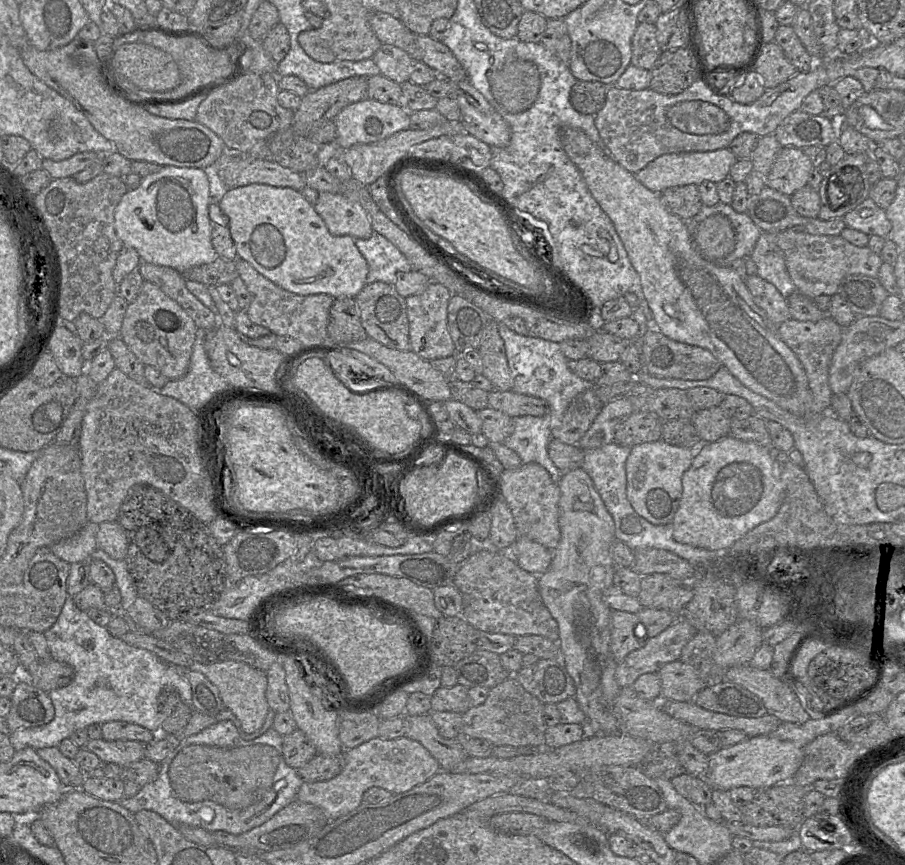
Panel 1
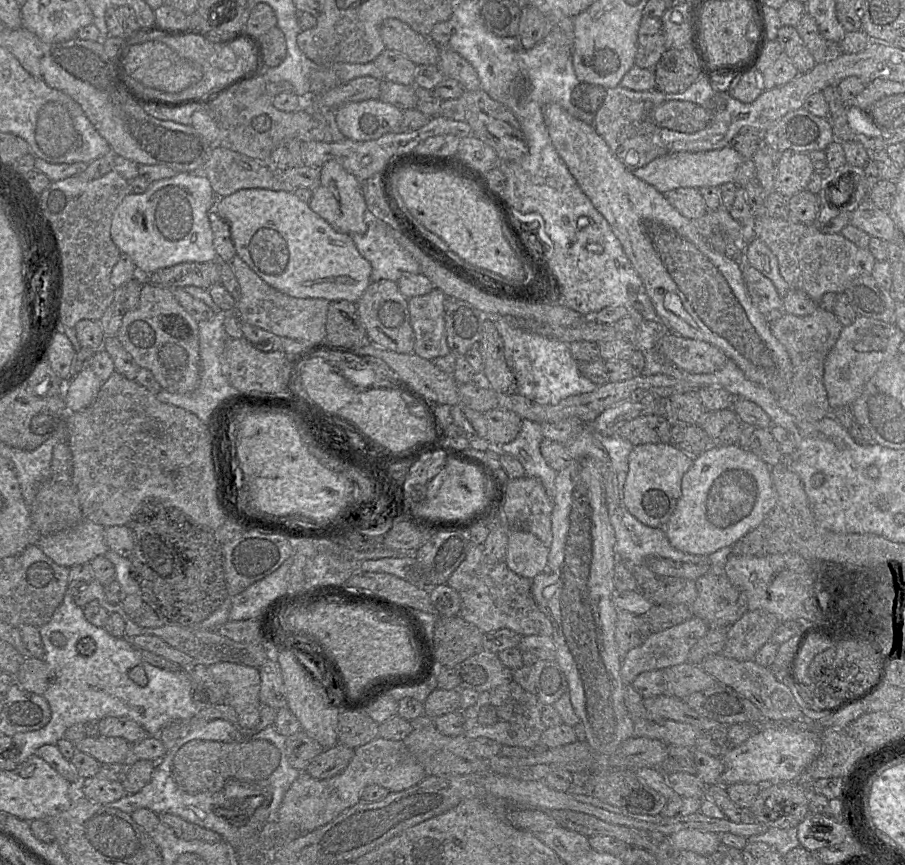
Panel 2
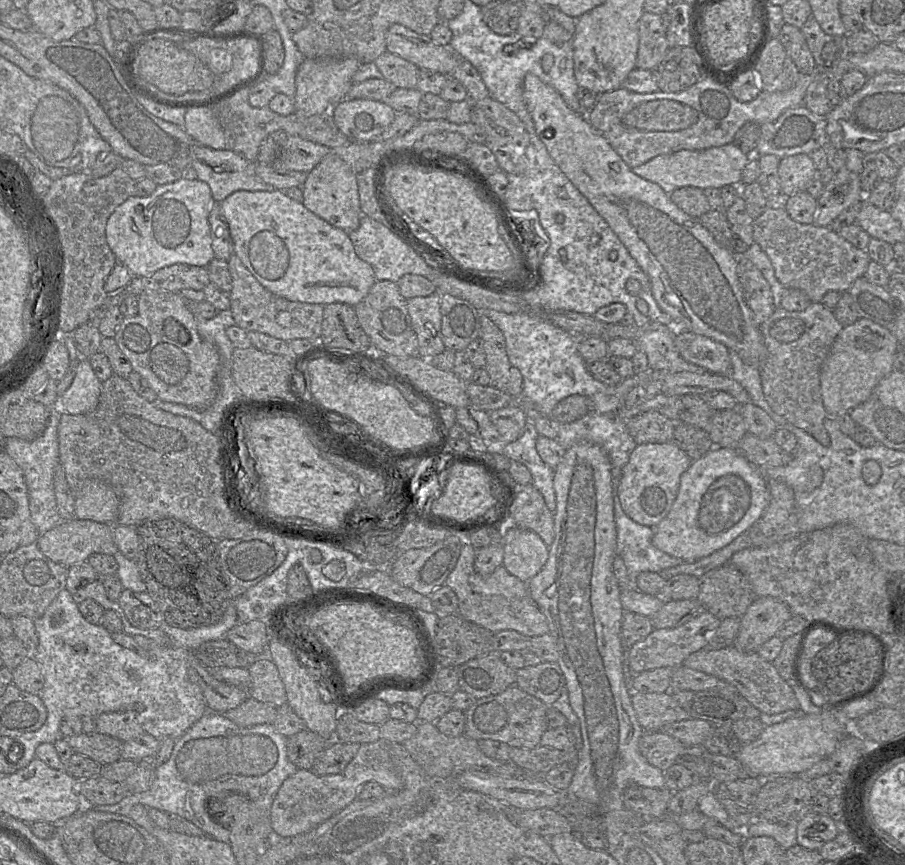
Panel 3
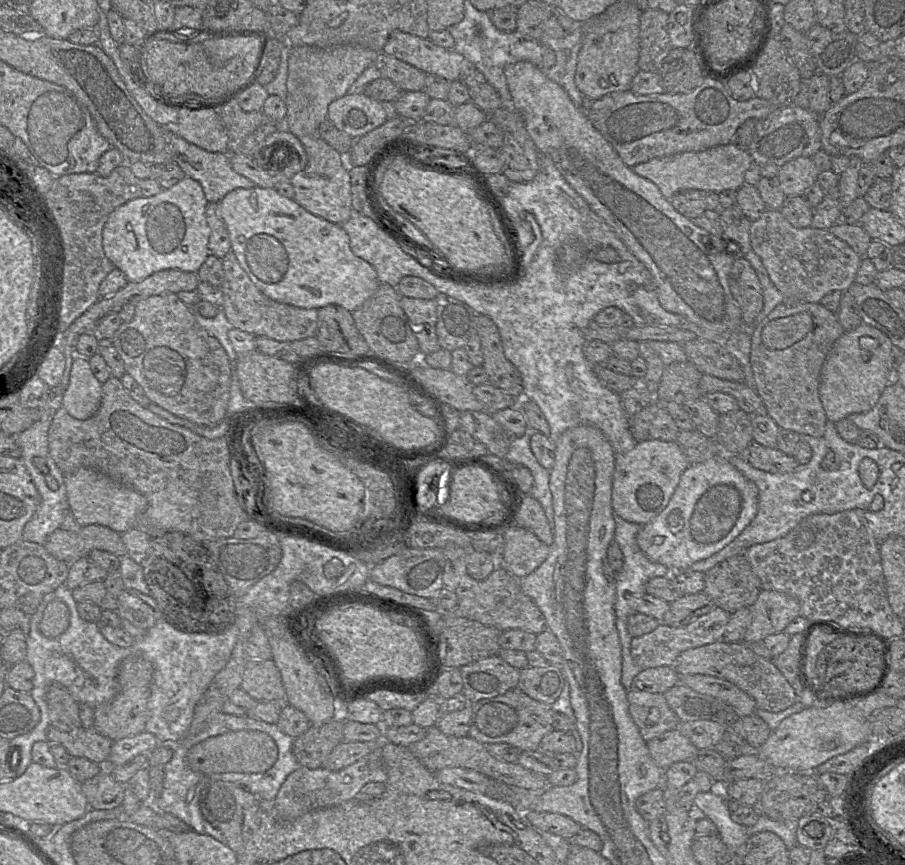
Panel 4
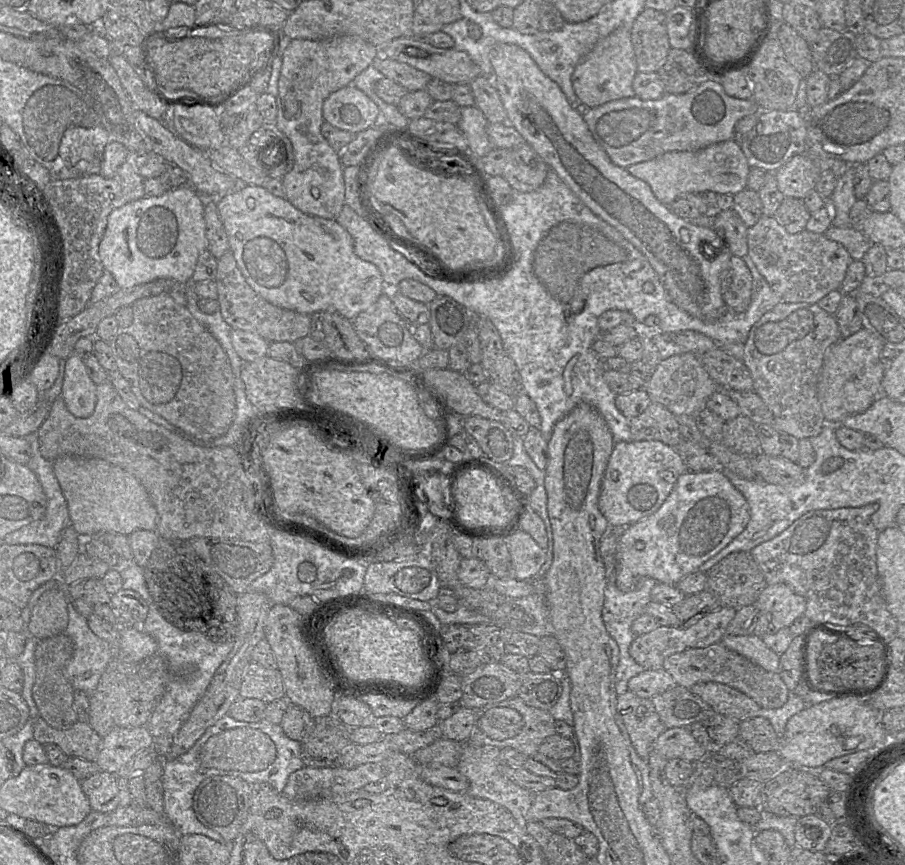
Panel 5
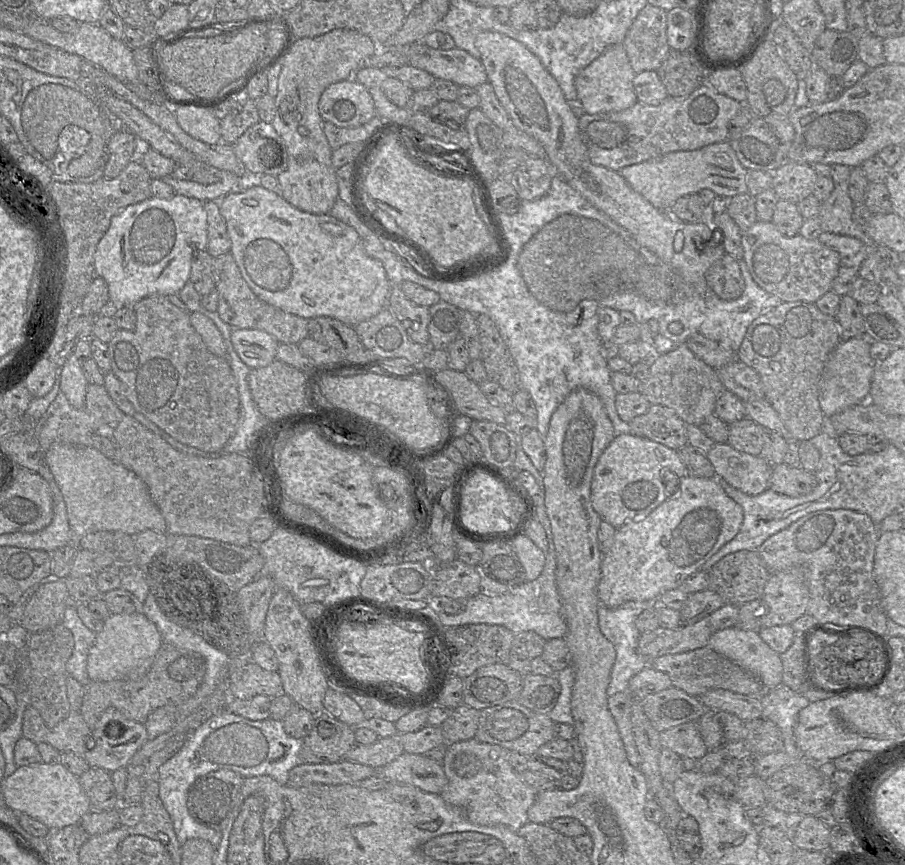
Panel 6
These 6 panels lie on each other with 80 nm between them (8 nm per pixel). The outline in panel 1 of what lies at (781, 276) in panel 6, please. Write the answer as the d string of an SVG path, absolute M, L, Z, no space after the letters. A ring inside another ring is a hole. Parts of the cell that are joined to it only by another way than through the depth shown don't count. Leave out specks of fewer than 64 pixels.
M790 229L772 234L776 235L776 244L783 253L786 269L797 292L810 300L820 295L832 297L837 293L839 283L846 275L861 274L877 278L883 263L880 255L868 246L857 247L841 235L812 235Z

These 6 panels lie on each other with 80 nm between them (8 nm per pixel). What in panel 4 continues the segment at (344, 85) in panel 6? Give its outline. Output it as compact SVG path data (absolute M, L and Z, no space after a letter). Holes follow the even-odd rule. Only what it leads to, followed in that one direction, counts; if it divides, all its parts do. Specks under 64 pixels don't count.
M348 92L328 106L327 118L351 138L369 133L391 117L390 108L362 92Z

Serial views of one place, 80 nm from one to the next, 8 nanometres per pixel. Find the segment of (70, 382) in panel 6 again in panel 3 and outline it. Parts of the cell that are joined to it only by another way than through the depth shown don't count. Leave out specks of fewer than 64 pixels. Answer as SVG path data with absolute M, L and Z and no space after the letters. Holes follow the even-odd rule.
M80 358L75 377L59 397L59 408L71 415L85 414L98 404L102 382L94 373L89 359Z

